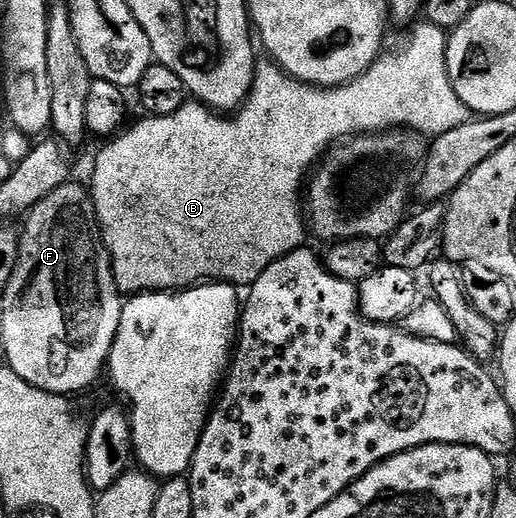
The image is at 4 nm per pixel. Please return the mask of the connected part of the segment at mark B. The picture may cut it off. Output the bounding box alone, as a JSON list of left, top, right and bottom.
[89,22,473,293]

